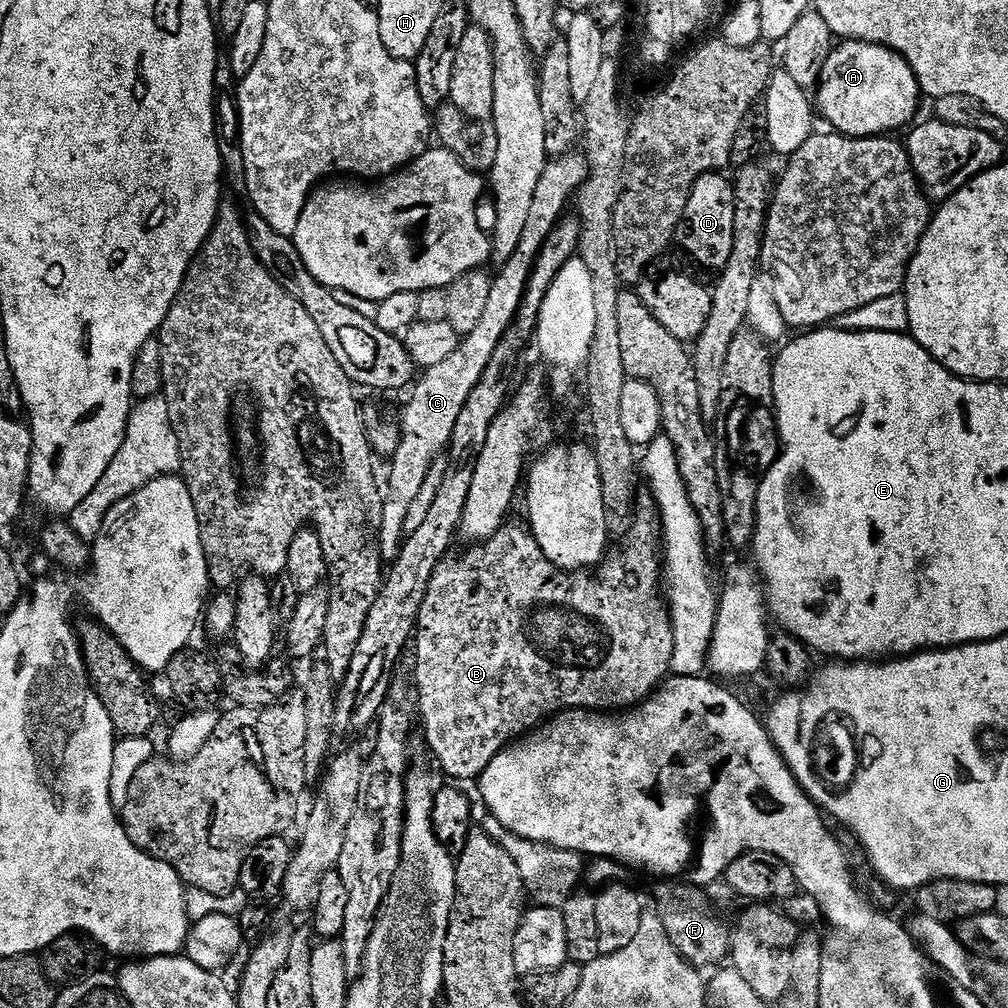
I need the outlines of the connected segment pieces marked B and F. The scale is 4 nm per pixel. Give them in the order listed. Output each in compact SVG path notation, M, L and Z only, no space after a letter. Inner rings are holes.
M651 494L637 495L635 515L631 519L631 528L622 540L624 545L621 546L620 552L614 553L615 551L613 551L611 555L609 555L607 559L595 569L594 575L596 575L596 577L592 577L592 574L589 574L584 570L578 572L566 572L562 568L555 568L546 558L546 554L542 554L542 546L538 546L538 542L533 538L531 531L529 531L523 523L521 523L522 525L512 523L513 522L505 523L504 527L498 529L498 531L496 531L496 533L488 540L473 543L471 547L469 547L472 549L470 549L469 552L462 553L461 556L455 556L455 554L445 556L444 561L436 567L434 574L430 578L430 586L426 590L426 598L422 602L420 613L416 619L416 631L414 633L414 648L416 644L416 696L420 699L420 720L424 723L424 740L428 743L428 748L432 751L433 758L440 763L441 770L444 771L446 775L453 776L453 778L456 779L453 781L456 782L464 782L460 780L475 781L482 773L484 773L486 766L490 766L490 762L493 758L495 758L503 748L507 748L513 740L519 740L521 736L531 732L533 728L540 727L545 720L555 716L556 713L565 711L562 707L562 664L564 664L564 650L566 650L566 654L570 654L570 658L566 658L566 660L570 660L570 668L576 668L576 670L584 670L584 668L586 668L586 670L600 670L600 668L604 668L604 664L608 662L608 642L606 642L606 638L608 638L608 632L610 632L610 630L608 630L608 626L606 626L600 618L596 618L596 616L608 616L608 612L616 612L616 592L632 592L632 576L640 578L640 586L636 586L636 592L652 592L652 590L654 590L654 584L662 584L662 539L660 515L657 512L655 499Z
M662 880L658 883L660 884L654 890L652 906L656 916L662 919L666 934L680 956L698 970L721 965L720 962L731 955L732 932L722 922L711 900L704 893L707 891L697 885L676 880Z

